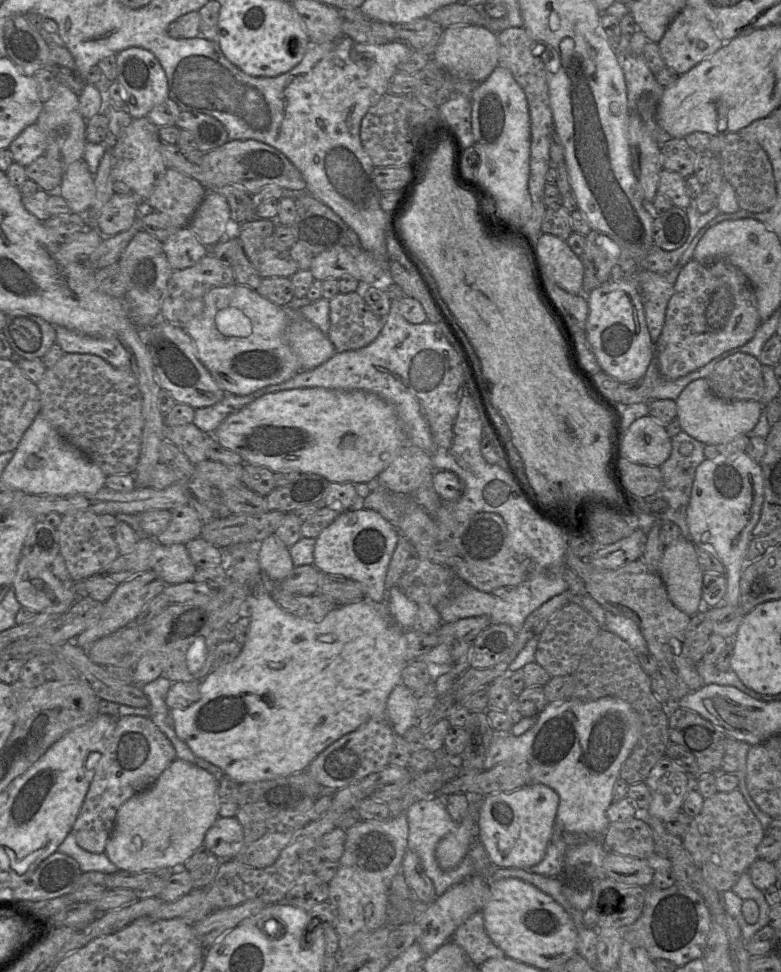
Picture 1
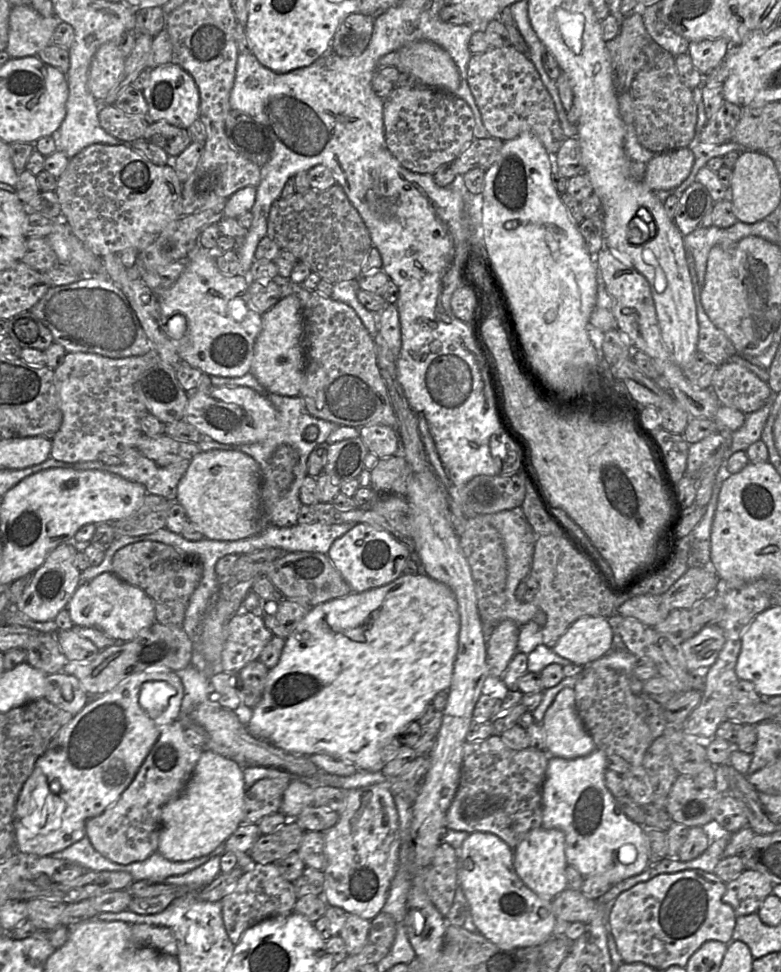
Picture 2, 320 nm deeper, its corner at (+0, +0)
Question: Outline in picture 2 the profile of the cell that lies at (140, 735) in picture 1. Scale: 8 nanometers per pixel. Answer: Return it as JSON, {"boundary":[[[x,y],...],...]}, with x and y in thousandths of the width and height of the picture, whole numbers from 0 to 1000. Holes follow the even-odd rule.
{"boundary":[[[229,741],[210,748],[170,803],[151,823],[131,837],[111,845],[110,861],[131,881],[161,890],[183,886],[201,876],[206,833],[236,814],[264,771],[241,765],[234,750]]]}

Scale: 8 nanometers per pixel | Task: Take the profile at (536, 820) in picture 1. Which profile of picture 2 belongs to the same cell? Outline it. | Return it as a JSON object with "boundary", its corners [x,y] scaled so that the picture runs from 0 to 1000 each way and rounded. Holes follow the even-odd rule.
{"boundary":[[[686,852],[676,856],[657,874],[657,890],[667,906],[684,919],[708,926],[726,914],[723,859],[714,853]]]}

